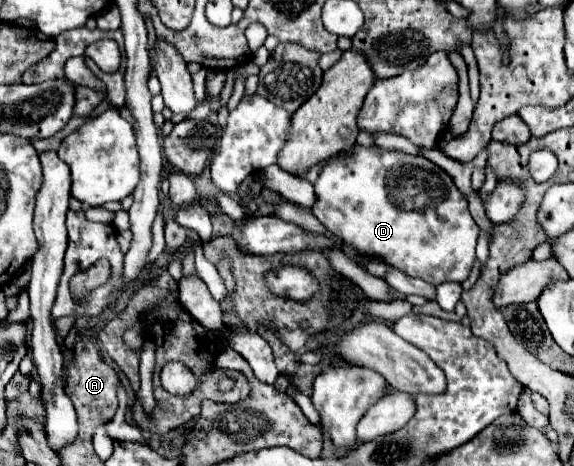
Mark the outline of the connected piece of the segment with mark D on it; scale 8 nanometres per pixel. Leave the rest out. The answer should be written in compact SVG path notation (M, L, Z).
M355 144L353 156L333 158L331 162L327 162L315 182L315 194L315 218L329 232L351 244L357 252L365 256L379 256L403 274L421 278L433 286L439 286L443 282L467 280L475 262L479 226L471 218L467 200L457 190L457 186L453 186L449 174L445 174L445 170L441 170L427 158Z

